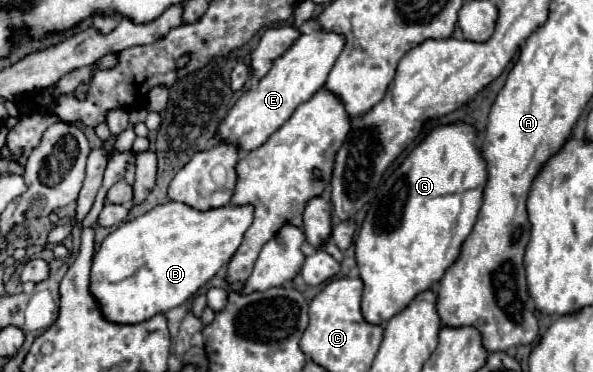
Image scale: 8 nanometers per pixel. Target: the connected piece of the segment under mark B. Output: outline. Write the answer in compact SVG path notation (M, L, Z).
M169 200L169 202L161 204L161 206L155 206L155 208L149 210L147 214L143 214L143 216L139 216L139 218L135 218L135 220L129 220L129 222L125 222L125 224L121 224L117 230L113 230L113 232L103 240L101 248L97 250L97 254L95 254L95 258L93 258L93 266L91 266L91 292L93 292L93 296L97 298L97 302L99 302L99 306L101 306L101 312L105 314L107 320L117 322L117 324L139 324L139 322L143 322L143 320L153 318L155 314L163 314L163 312L167 312L167 310L171 310L171 308L181 306L183 302L187 302L203 284L207 284L207 282L231 260L233 252L237 252L237 248L241 246L243 234L245 234L245 230L251 226L251 222L253 222L253 206L249 206L249 204L245 204L245 206L227 204L227 206L221 206L221 208L211 208L211 210L203 210L203 212L201 212L201 210L195 210L195 208L191 208L191 206L183 204L183 202L173 202L173 200Z

